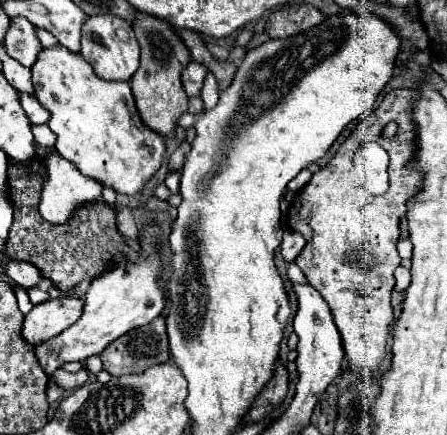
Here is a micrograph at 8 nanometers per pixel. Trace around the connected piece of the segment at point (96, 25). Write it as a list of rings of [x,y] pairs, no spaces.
[[[90,16],[82,34],[82,56],[104,80],[130,80],[140,64],[140,46],[132,26],[122,18]]]

